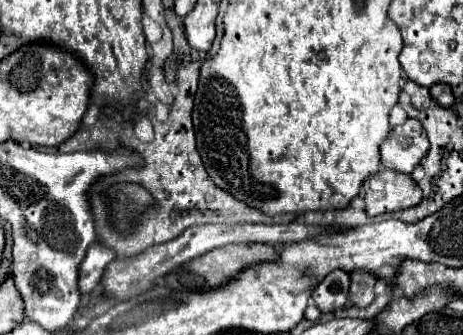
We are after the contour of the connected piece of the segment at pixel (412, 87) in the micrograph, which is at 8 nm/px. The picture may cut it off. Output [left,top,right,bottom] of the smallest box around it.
[402,81,432,109]

